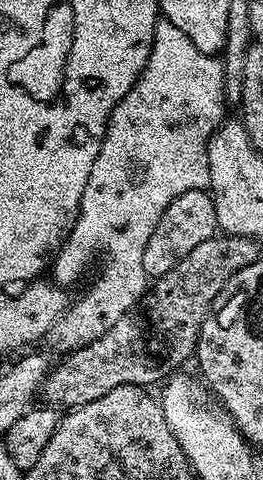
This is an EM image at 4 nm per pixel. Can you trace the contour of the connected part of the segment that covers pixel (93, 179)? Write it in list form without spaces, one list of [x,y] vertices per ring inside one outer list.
[[[159,19],[152,38],[152,54],[148,54],[148,62],[132,90],[128,90],[125,98],[112,110],[100,154],[96,154],[96,162],[92,162],[92,174],[88,174],[88,186],[84,186],[84,194],[80,198],[74,229],[52,260],[53,283],[71,286],[85,274],[94,256],[102,252],[102,269],[98,277],[75,304],[73,301],[67,307],[66,313],[48,333],[48,340],[59,348],[59,353],[72,352],[100,338],[100,334],[112,330],[126,312],[137,308],[139,300],[146,295],[148,277],[144,270],[144,246],[148,246],[148,238],[152,238],[152,230],[156,230],[160,214],[164,214],[180,194],[210,187],[208,146],[227,115],[225,87],[226,70],[221,59],[204,50],[196,50],[195,44],[177,26]]]

